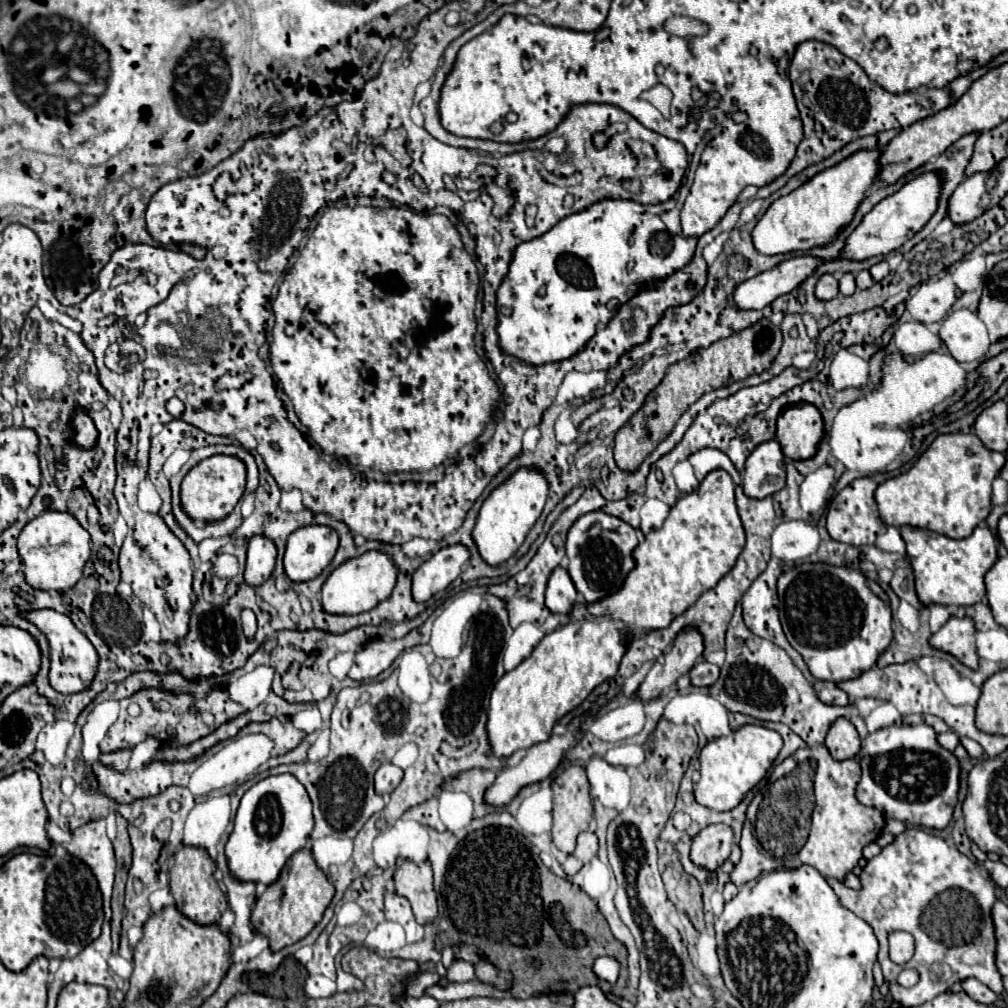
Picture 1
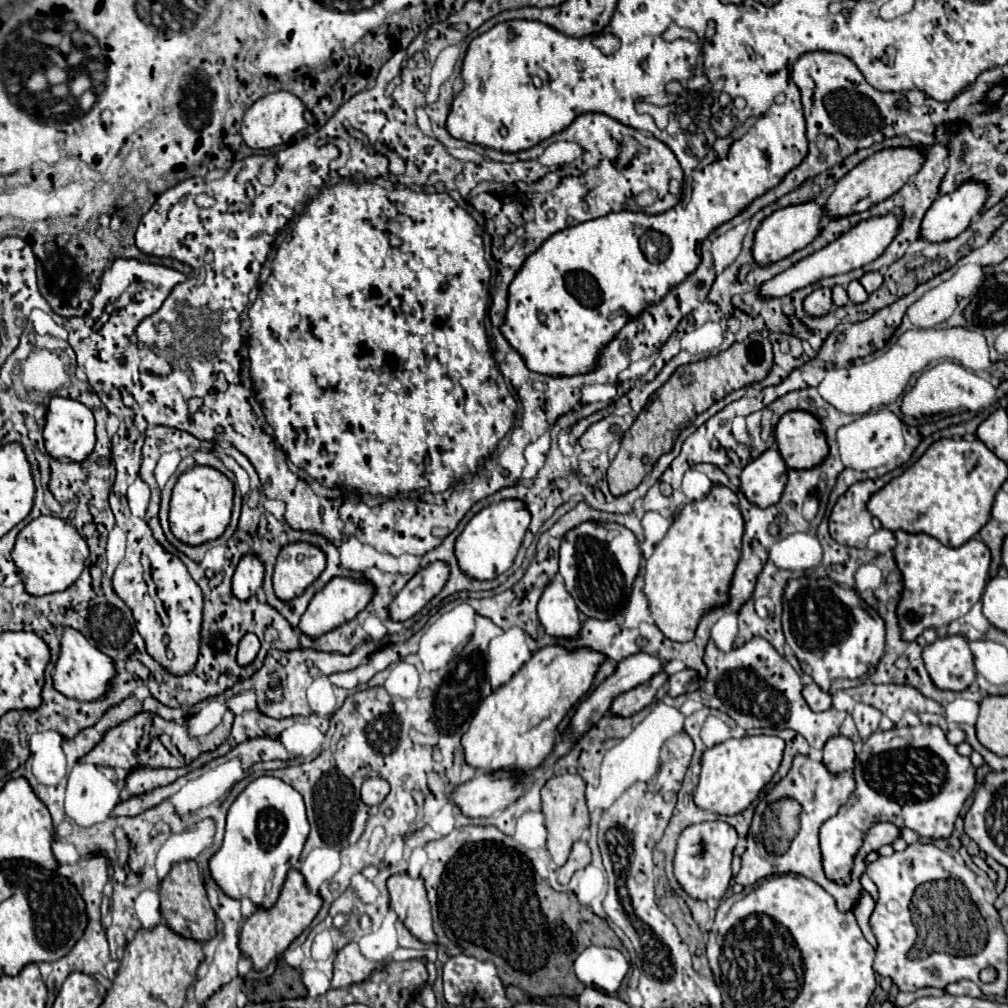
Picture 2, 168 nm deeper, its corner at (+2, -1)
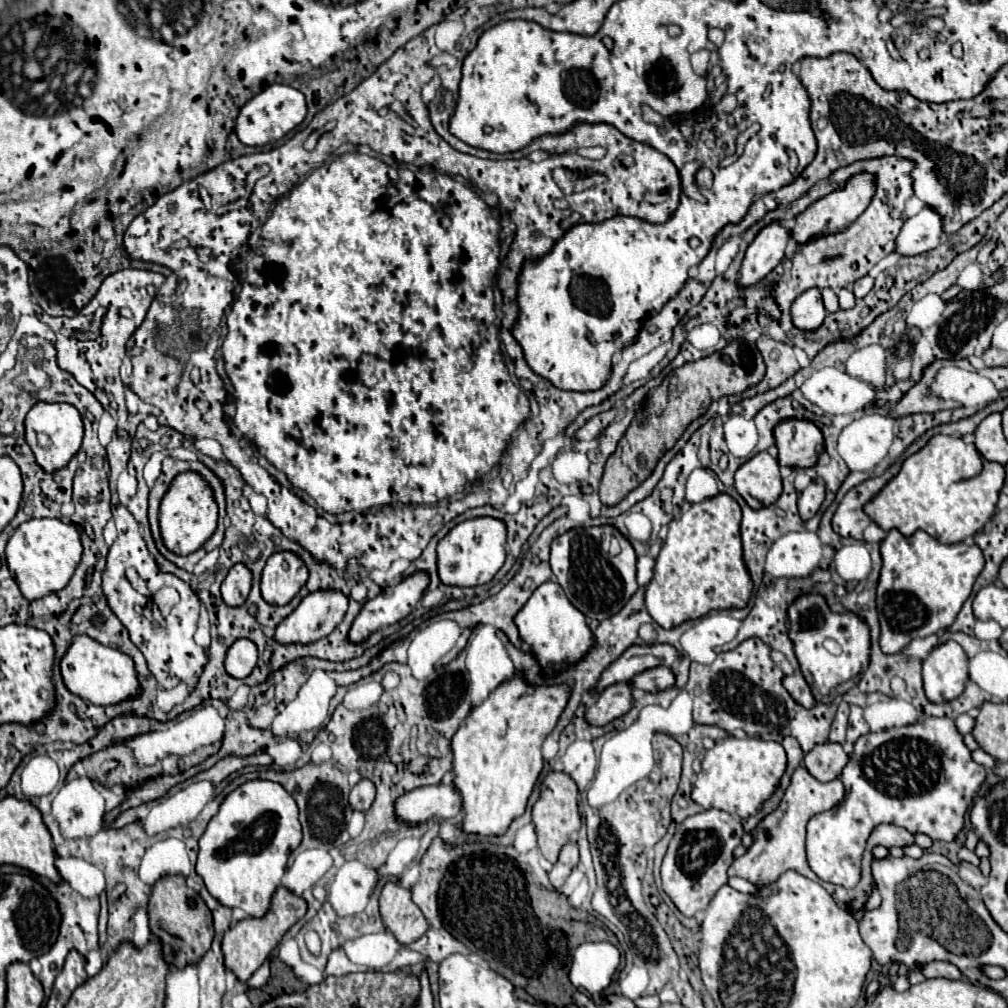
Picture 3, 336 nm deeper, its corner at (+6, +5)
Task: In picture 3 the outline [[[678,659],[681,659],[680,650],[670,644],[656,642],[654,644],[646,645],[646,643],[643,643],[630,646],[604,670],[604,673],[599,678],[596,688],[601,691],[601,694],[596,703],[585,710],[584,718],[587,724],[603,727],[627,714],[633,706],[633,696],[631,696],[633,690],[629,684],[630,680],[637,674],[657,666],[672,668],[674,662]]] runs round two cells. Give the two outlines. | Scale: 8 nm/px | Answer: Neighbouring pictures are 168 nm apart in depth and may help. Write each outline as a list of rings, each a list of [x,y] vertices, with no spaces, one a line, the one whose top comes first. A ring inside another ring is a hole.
[[[656,642],[630,646],[604,670],[596,688],[603,691],[612,684],[630,683],[634,676],[645,670],[657,666],[672,668],[678,659],[681,659],[680,650],[670,644]]]
[[[626,682],[604,688],[596,703],[585,710],[587,724],[603,727],[627,714],[633,706],[632,691],[630,684]]]

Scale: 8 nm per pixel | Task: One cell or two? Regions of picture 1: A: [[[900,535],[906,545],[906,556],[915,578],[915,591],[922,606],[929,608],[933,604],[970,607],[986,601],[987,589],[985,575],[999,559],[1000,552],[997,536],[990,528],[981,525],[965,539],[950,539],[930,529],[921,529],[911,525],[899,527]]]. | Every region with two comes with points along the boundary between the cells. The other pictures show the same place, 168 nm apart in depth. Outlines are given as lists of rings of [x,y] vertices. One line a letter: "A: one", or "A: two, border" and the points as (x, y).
A: one

